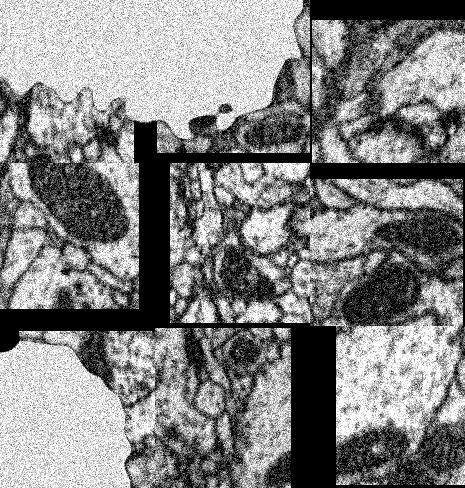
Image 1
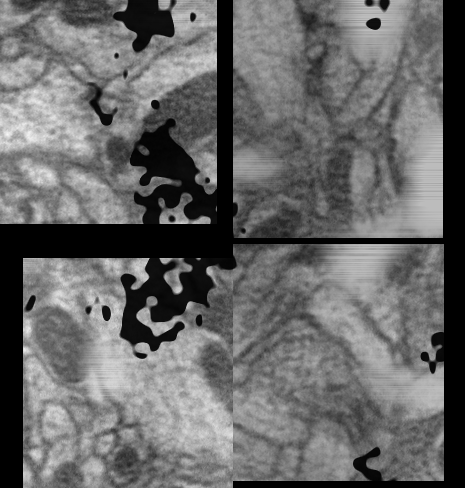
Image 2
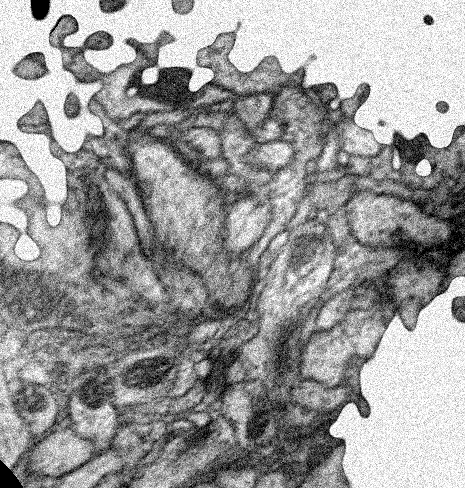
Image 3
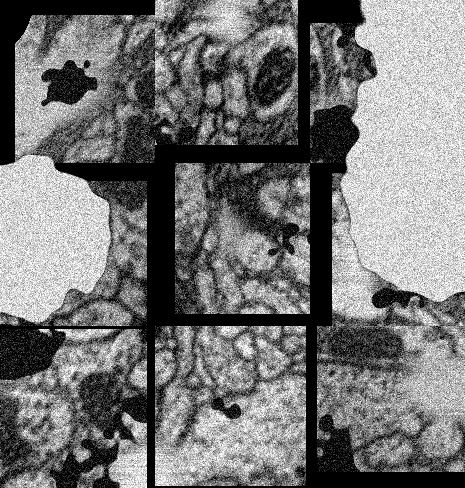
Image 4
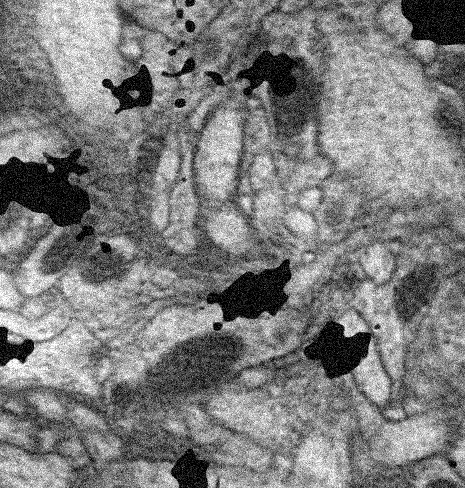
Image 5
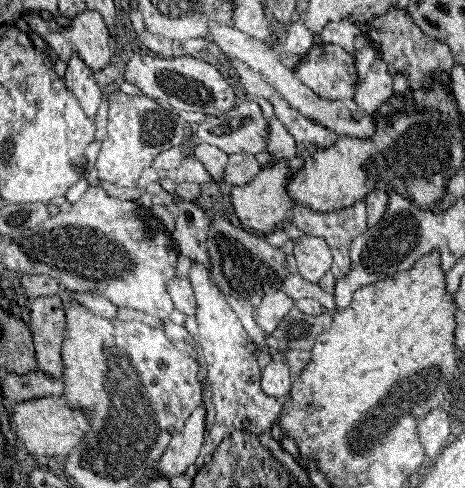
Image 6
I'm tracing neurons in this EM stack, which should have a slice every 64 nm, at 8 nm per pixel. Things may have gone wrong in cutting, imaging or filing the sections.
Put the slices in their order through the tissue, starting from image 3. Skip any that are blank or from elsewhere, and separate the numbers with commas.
3, 4, 5, 2, 1, 6

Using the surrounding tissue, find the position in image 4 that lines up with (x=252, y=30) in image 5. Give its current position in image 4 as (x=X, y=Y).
(x=444, y=327)

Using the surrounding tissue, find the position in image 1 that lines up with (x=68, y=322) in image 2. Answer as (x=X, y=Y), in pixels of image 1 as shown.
(x=407, y=296)

